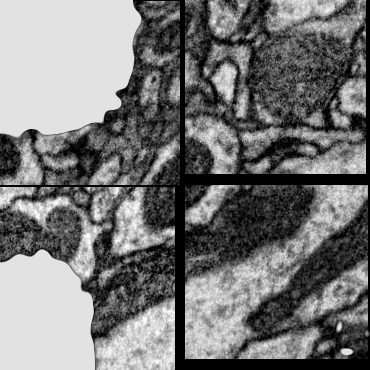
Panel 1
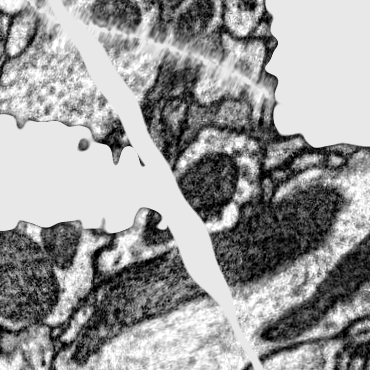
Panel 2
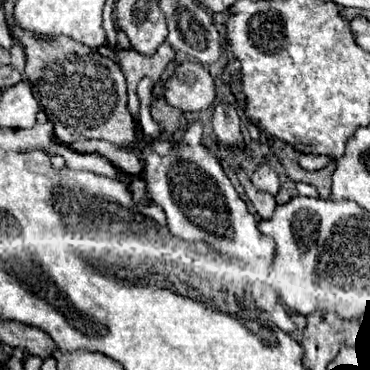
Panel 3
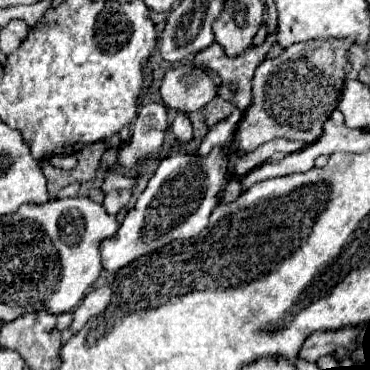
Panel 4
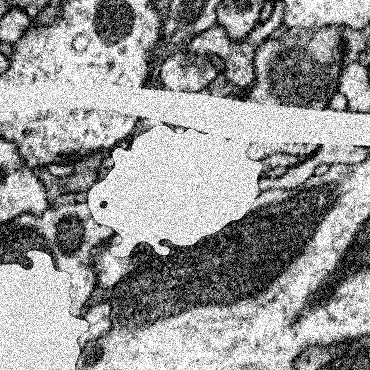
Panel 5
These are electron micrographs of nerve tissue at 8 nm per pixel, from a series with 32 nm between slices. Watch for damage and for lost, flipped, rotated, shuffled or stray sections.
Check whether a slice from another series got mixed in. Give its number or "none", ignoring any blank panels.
none

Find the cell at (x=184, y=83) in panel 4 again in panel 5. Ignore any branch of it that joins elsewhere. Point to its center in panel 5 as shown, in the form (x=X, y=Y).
(x=185, y=73)

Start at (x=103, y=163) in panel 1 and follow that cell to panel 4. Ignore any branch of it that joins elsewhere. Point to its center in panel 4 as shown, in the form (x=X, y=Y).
(x=113, y=180)

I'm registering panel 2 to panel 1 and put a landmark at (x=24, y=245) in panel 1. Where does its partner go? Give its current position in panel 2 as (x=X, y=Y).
(x=21, y=258)

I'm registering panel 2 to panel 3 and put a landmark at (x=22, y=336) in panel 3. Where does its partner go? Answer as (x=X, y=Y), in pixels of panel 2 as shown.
(x=367, y=331)

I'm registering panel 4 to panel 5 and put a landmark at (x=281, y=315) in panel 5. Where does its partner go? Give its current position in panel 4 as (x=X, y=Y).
(x=282, y=304)

